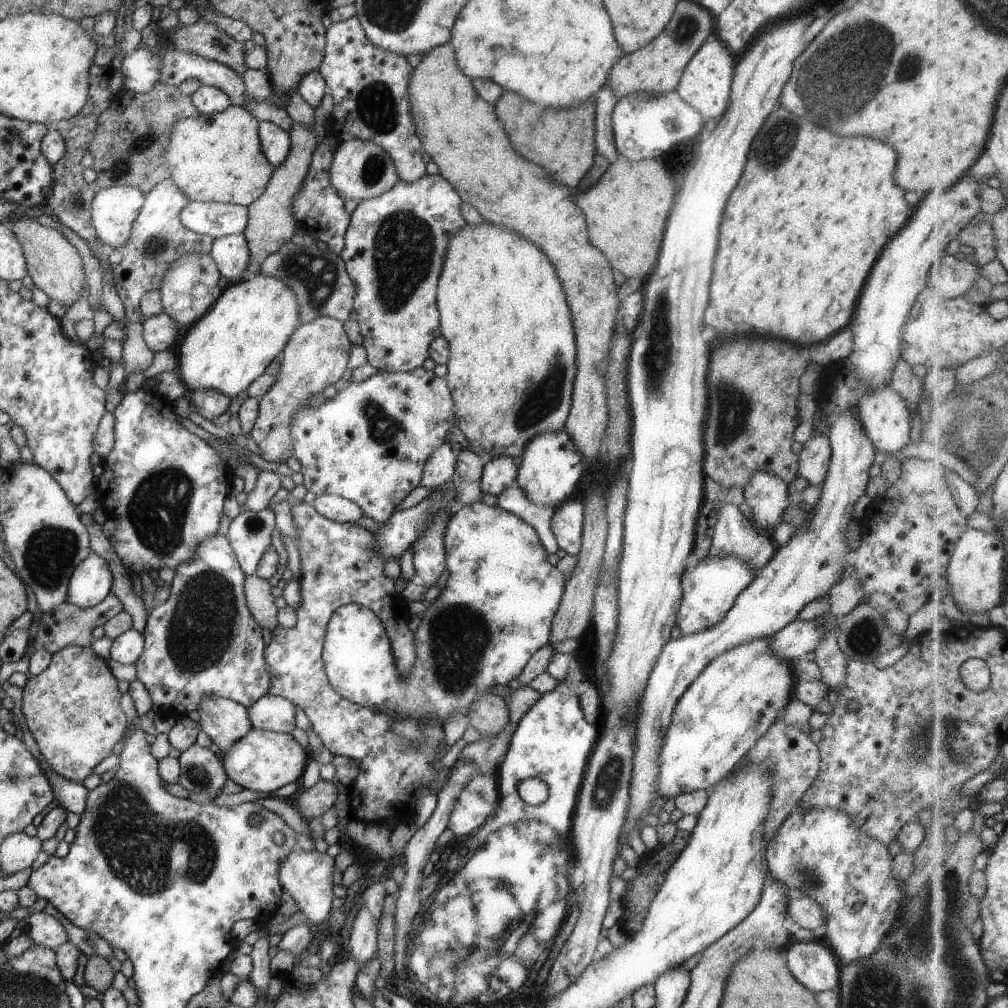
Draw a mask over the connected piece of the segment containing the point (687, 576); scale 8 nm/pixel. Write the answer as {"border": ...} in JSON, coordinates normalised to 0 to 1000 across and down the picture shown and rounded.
{"border":[[[729,550],[702,552],[686,565],[676,569],[676,599],[671,608],[671,621],[676,630],[691,628],[708,621],[725,604],[731,590],[747,575],[751,565],[746,564],[739,556]]]}

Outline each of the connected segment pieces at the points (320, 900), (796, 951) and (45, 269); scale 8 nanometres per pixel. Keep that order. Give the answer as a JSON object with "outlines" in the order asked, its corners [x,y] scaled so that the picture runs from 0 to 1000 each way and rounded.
{"outlines":[[[[291,841],[276,864],[276,875],[281,884],[291,891],[297,904],[309,920],[318,919],[323,914],[333,894],[329,889],[329,879],[333,874],[329,871],[331,853],[323,846],[315,844],[302,845]]],[[[808,931],[803,935],[789,935],[778,941],[780,958],[786,970],[800,982],[811,986],[813,984],[830,981],[832,977],[832,957],[829,949],[820,938],[812,937]]],[[[21,216],[12,221],[12,228],[22,244],[22,250],[27,262],[27,273],[31,275],[33,283],[43,289],[49,298],[57,298],[67,306],[84,288],[83,265],[74,246],[55,227],[46,226],[38,222],[33,216]]]]}

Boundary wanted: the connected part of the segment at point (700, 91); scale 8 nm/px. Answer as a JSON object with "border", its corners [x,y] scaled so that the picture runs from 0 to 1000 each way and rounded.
{"border":[[[709,36],[698,41],[679,66],[670,89],[682,104],[691,109],[699,119],[716,115],[722,103],[725,77],[729,60],[723,58],[723,50]]]}

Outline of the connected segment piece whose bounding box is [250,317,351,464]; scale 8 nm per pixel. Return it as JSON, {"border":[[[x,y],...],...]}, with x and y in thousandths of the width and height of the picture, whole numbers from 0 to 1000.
{"border":[[[314,314],[303,319],[289,330],[280,345],[280,357],[273,371],[273,381],[256,396],[256,410],[248,427],[249,435],[254,440],[252,446],[261,456],[283,459],[290,451],[289,413],[305,403],[309,391],[319,389],[320,385],[331,382],[346,355],[348,339],[346,339],[340,320],[328,314]]]}

